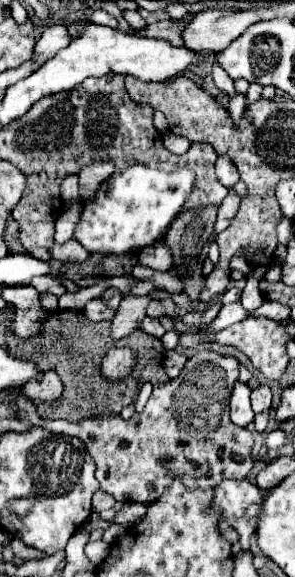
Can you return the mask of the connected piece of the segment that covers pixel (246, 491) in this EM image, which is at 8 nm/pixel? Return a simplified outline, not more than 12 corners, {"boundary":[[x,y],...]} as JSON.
{"boundary":[[225,479],[215,487],[215,509],[239,533],[249,551],[255,519],[249,505],[263,501],[249,479]]}

